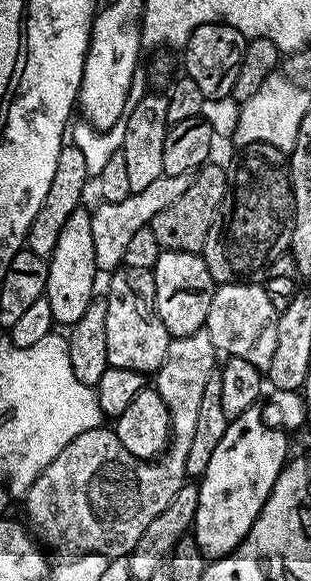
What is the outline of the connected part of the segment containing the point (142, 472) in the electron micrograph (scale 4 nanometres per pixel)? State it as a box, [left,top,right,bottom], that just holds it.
[25,328,217,559]

